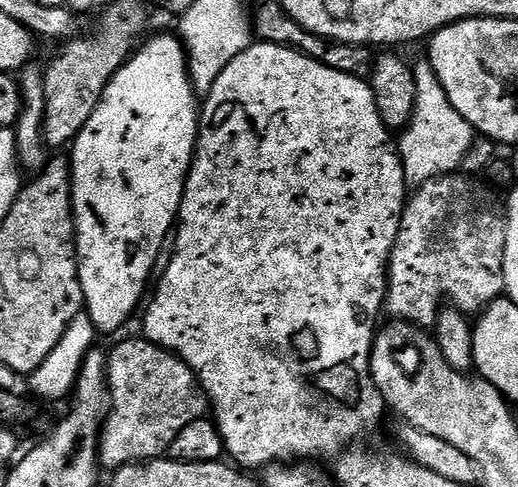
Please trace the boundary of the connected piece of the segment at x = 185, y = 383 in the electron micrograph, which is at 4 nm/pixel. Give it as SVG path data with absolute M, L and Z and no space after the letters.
M136 335L132 341L121 342L112 353L109 353L105 376L107 378L107 388L109 390L110 400L113 402L113 408L108 412L103 423L103 431L99 434L99 464L104 470L114 471L134 461L153 461L156 457L164 456L164 454L170 450L173 439L177 439L179 432L181 432L183 428L189 427L189 423L193 423L208 412L209 402L201 392L199 378L195 372L193 372L176 353L170 353L167 349L163 349L160 345L153 344L153 342L144 339L142 336Z

